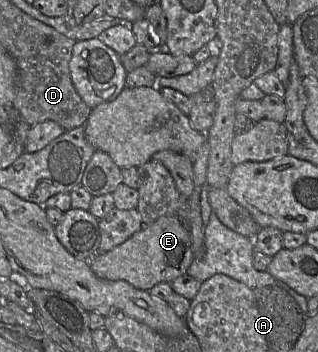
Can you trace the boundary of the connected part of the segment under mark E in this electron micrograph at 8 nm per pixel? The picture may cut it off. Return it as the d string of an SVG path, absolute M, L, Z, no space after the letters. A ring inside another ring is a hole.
M163 216L132 235L112 250L90 258L89 265L97 277L124 280L137 289L148 291L160 282L171 283L186 274L195 256L191 234L176 216Z

